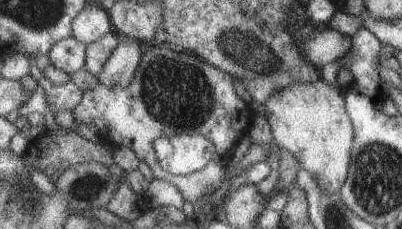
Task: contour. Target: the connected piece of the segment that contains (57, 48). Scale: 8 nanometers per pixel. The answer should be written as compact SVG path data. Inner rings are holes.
M73 36L67 37L55 43L47 55L55 68L61 69L69 75L71 72L77 72L83 68L86 44Z

